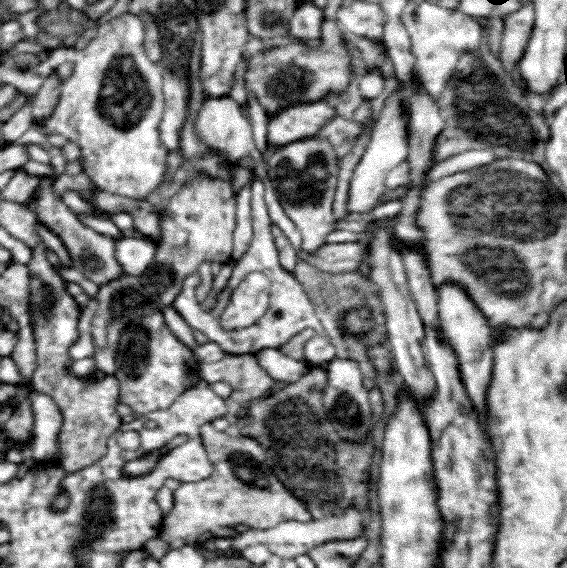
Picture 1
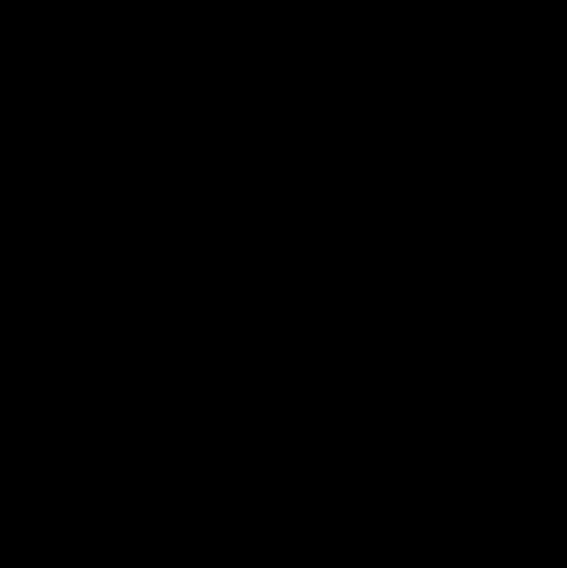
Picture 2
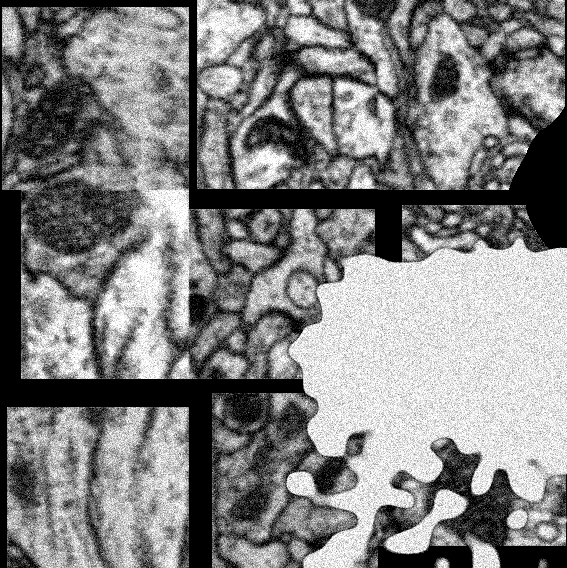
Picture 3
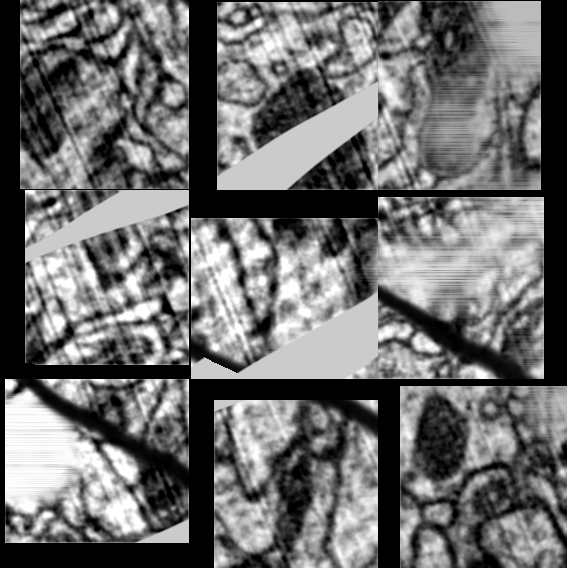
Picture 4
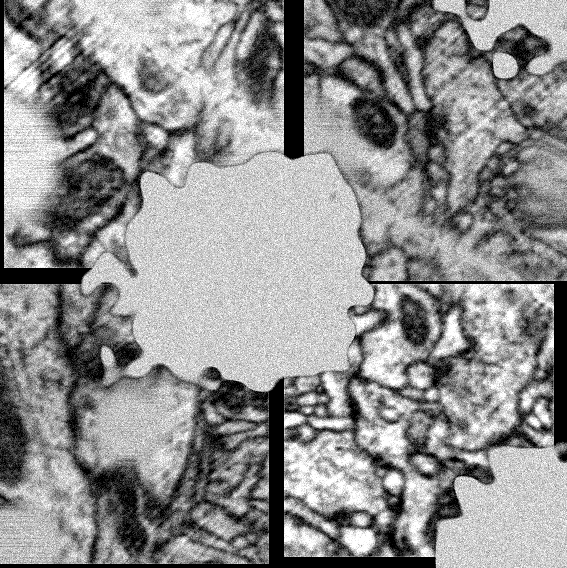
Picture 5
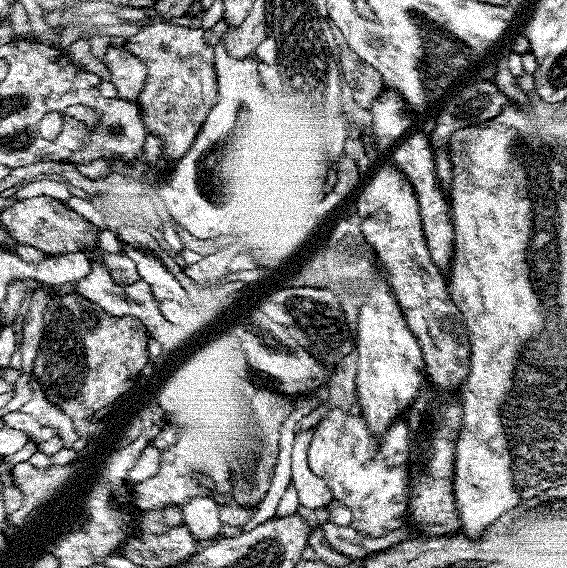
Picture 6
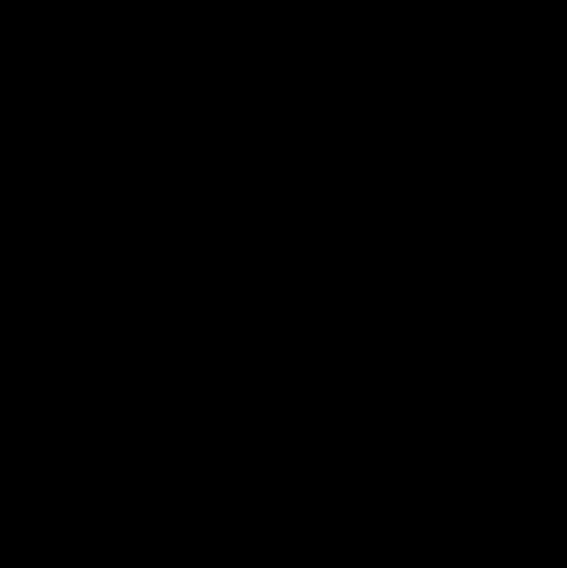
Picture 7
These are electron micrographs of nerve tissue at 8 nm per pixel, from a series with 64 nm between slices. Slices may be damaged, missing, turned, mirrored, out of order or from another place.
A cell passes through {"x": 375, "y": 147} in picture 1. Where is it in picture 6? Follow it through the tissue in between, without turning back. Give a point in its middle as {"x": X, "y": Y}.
{"x": 433, "y": 59}

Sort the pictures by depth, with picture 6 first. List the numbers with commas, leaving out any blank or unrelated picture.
6, 4, 5, 3, 1

